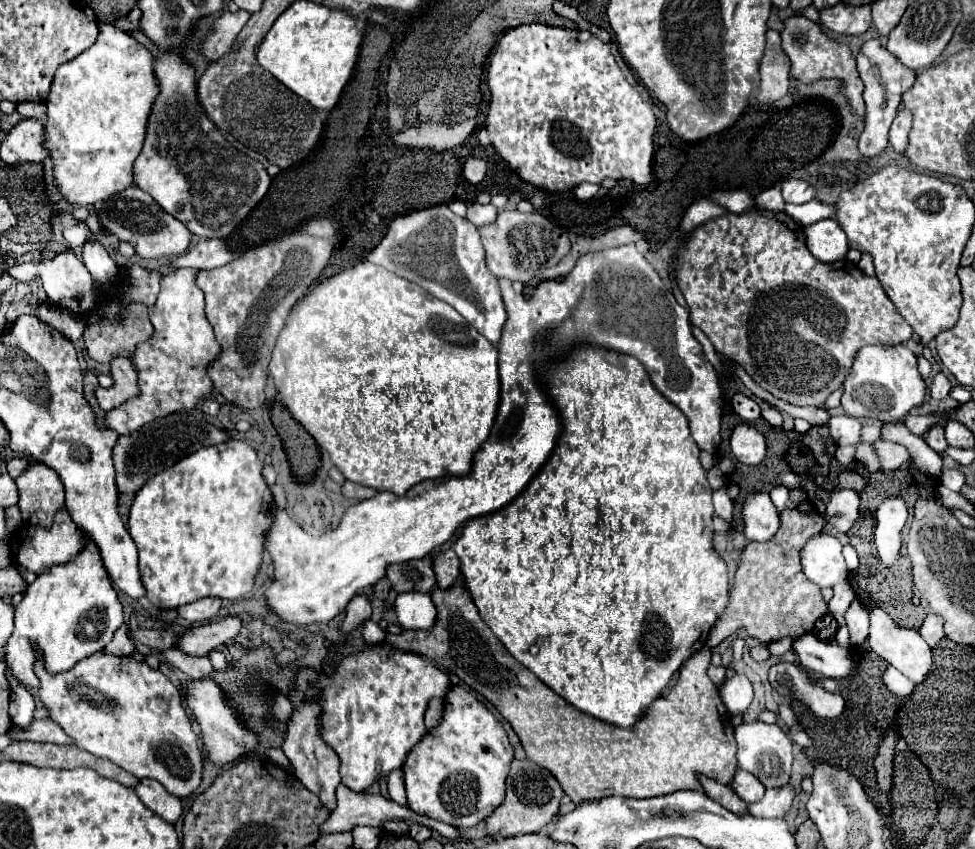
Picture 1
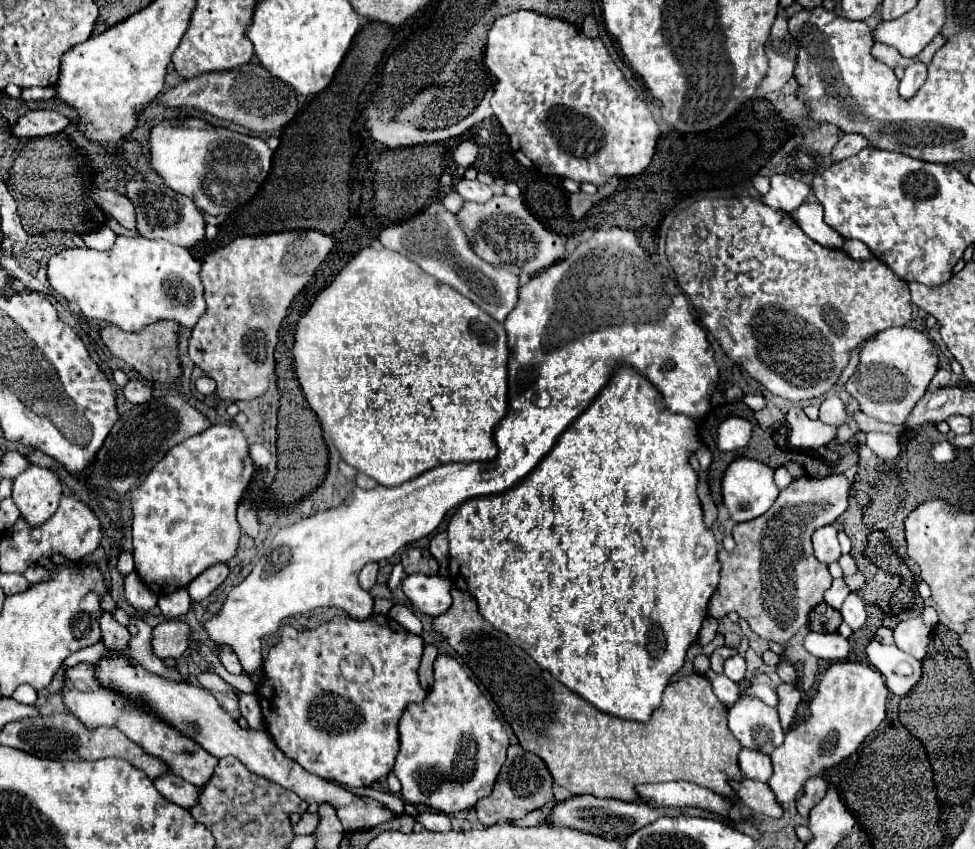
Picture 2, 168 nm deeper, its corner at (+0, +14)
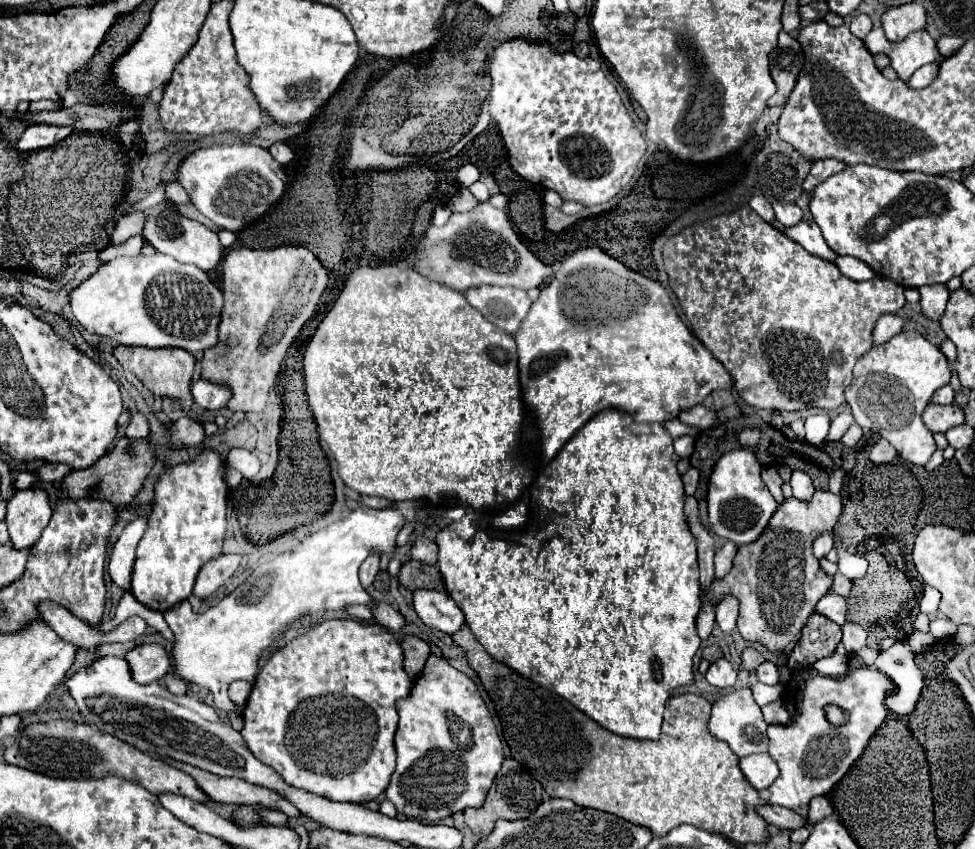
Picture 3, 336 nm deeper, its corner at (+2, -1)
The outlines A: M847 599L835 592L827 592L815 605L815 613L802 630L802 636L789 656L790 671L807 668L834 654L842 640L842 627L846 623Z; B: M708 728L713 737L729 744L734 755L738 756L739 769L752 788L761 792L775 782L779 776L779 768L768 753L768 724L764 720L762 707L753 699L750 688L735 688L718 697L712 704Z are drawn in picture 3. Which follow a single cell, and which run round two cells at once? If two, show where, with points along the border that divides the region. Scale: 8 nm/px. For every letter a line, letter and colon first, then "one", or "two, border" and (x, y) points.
A: two, border (815, 613), (821, 613), (841, 627)
B: two, border (767, 753), (752, 753), (739, 758)

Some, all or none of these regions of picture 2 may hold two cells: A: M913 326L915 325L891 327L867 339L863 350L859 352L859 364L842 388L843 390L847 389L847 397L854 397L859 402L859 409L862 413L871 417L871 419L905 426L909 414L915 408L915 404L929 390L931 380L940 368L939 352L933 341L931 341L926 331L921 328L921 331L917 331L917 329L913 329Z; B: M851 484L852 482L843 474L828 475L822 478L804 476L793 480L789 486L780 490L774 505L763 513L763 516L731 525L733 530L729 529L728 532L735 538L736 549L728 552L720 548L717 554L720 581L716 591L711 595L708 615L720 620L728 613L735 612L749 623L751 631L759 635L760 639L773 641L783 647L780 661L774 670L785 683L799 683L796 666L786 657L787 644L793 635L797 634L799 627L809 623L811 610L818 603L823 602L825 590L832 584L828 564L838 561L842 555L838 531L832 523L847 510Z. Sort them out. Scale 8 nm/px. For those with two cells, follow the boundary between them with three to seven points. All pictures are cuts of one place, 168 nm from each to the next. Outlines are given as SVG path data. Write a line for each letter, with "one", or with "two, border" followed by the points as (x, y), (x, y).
A: one
B: two, border (832, 524), (820, 526), (811, 535), (811, 548), (814, 556), (827, 564)

